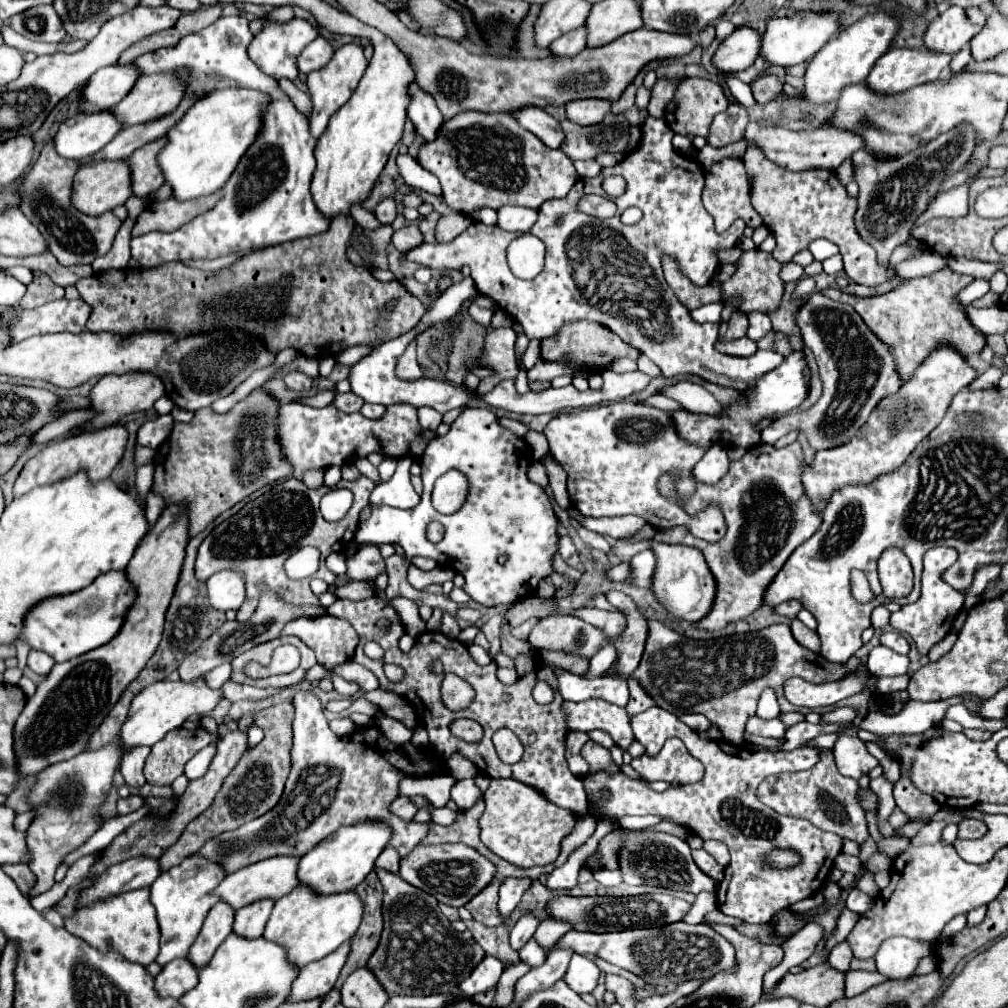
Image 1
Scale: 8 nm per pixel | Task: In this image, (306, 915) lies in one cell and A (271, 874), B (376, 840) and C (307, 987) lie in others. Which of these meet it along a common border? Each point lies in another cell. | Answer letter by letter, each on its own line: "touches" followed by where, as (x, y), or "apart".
A: touches (286, 894)
B: touches (324, 894)
C: touches (324, 956)

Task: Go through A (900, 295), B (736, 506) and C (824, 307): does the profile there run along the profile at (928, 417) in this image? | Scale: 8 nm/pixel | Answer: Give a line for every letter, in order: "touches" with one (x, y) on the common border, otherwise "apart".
A: touches (930, 355)
B: touches (805, 492)
C: touches (864, 423)

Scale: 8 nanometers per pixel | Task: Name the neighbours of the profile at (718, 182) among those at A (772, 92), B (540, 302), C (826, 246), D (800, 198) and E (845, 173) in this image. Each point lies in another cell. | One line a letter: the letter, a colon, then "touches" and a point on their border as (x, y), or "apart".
A: apart
B: touches (711, 214)
C: apart
D: touches (749, 192)
E: apart

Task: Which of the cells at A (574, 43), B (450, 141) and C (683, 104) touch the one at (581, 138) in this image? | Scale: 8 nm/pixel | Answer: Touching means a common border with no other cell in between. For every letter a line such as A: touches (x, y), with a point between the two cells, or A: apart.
A: apart
B: touches (566, 155)
C: apart

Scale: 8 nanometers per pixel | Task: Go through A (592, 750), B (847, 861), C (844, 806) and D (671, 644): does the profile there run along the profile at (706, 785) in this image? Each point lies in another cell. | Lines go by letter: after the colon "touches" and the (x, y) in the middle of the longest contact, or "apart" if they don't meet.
A: touches (604, 772)
B: touches (835, 858)
C: touches (793, 816)
D: touches (733, 742)

